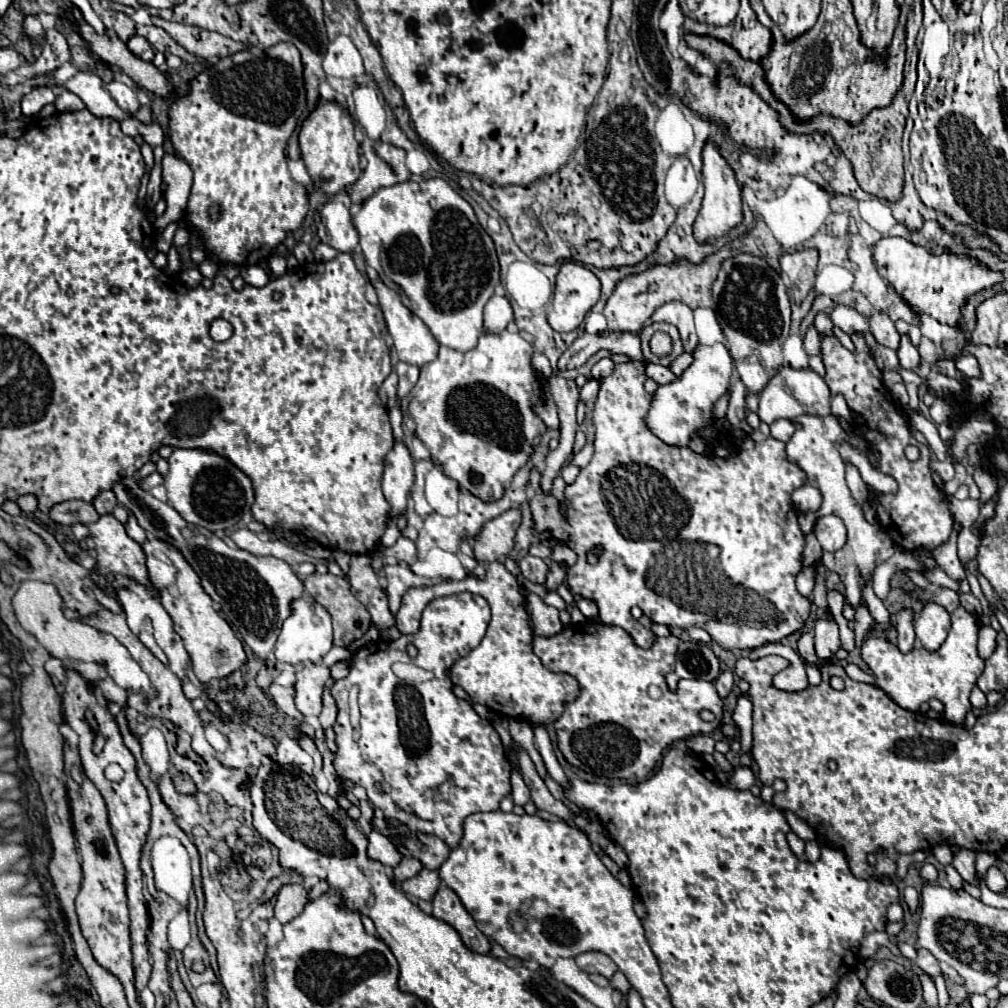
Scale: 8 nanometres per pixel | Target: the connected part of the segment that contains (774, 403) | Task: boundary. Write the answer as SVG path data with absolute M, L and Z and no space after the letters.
M790 366L780 368L780 374L768 382L764 394L760 394L758 416L762 422L772 424L776 418L796 418L802 414L828 416L830 414L830 388L814 370L792 370Z

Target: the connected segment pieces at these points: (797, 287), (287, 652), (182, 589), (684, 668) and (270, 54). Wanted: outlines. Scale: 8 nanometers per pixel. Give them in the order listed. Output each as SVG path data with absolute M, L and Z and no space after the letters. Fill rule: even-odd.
M802 250L802 252L780 256L782 274L790 282L788 288L792 290L792 298L796 304L802 304L802 300L814 288L816 262L818 262L816 250Z
M300 598L300 602L292 604L294 614L290 618L284 620L282 630L278 634L278 642L276 642L276 662L286 662L286 664L302 664L302 662L312 662L312 664L320 664L324 654L334 646L332 644L332 618L330 614L324 610L324 606L320 606L314 600L306 600Z
M148 540L142 544L146 554L146 566L154 588L160 592L160 604L174 622L176 634L182 638L184 648L190 656L192 674L200 684L212 684L216 680L226 680L244 662L246 654L242 642L236 638L228 622L214 610L212 598L202 590L198 574L188 566L178 550L172 550L166 542Z
M688 640L678 646L676 674L680 678L696 678L712 682L720 676L720 662L708 644Z
M278 42L266 50L244 50L220 58L188 82L188 94L174 98L168 108L168 138L174 152L192 168L194 184L184 210L184 222L202 232L204 250L220 264L254 266L270 258L276 246L298 230L308 212L304 186L296 184L286 166L286 144L296 126L306 118L306 88L300 52L292 42ZM220 206L220 218L210 218L210 208Z

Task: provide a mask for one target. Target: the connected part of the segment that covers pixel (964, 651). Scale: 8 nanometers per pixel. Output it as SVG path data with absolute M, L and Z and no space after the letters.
M956 608L952 614L952 628L944 644L928 652L924 648L914 648L908 654L900 652L900 648L882 636L870 636L861 646L861 657L874 672L876 684L886 688L886 692L906 710L918 710L918 706L930 698L938 698L948 706L948 722L964 724L966 712L972 708L970 692L972 684L976 684L978 676L984 670L984 664L976 652L980 624L978 617L966 608Z

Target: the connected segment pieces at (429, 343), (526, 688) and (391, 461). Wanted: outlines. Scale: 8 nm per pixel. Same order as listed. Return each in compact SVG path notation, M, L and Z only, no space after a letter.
M382 282L376 284L376 292L398 358L414 366L432 362L438 354L438 342L432 338L428 326L424 326L424 322L402 304L400 296Z
M490 562L484 578L470 574L464 580L442 580L434 586L410 588L402 596L402 606L396 614L396 628L402 634L414 634L420 626L420 616L428 602L438 596L450 596L458 592L484 596L492 608L492 620L480 646L474 648L472 654L466 654L452 664L452 682L462 686L474 702L484 704L496 714L518 718L524 716L524 720L528 720L532 726L546 726L550 722L556 722L564 710L564 704L572 702L580 694L580 686L576 678L568 674L554 674L546 670L540 658L532 652L534 634L530 628L530 616L526 612L526 598L516 576L506 570L504 562Z
M396 442L390 454L386 456L386 468L382 480L384 498L390 502L392 508L388 514L390 520L406 508L412 484L414 484L414 460L410 458L408 448L402 442Z

